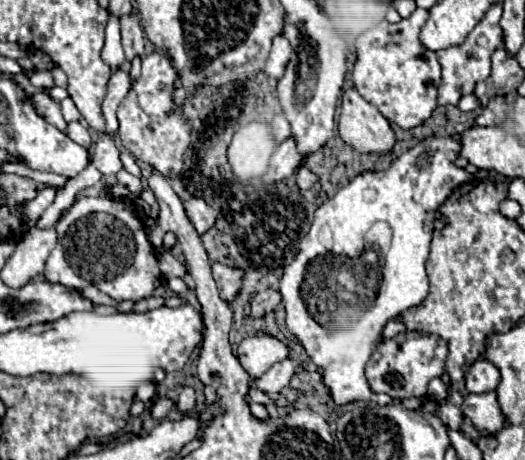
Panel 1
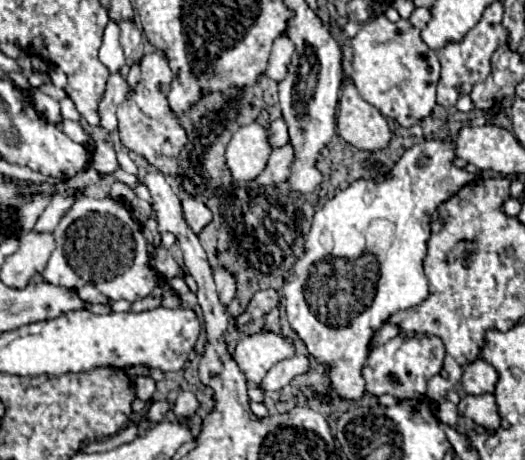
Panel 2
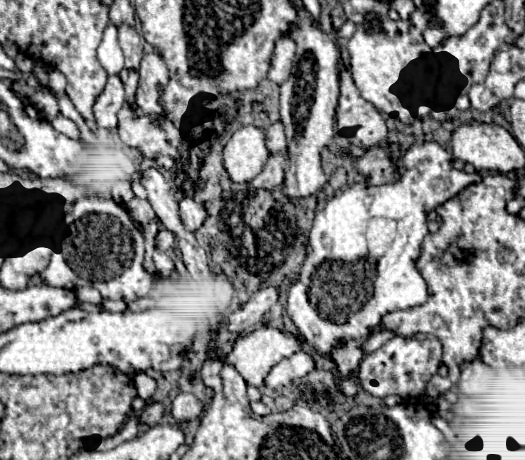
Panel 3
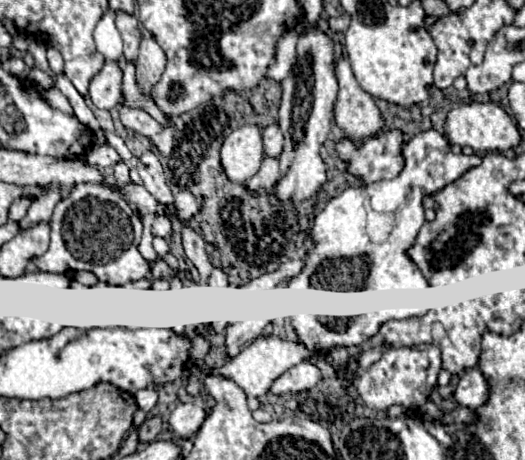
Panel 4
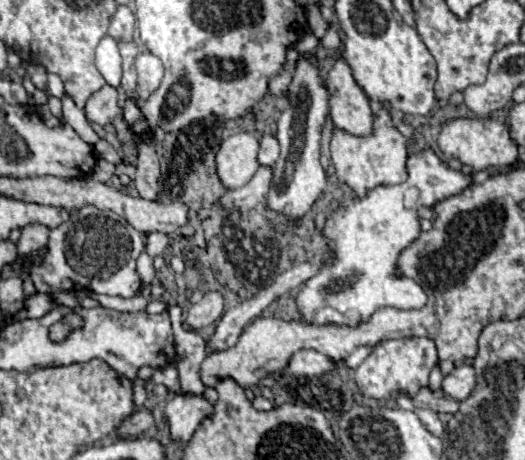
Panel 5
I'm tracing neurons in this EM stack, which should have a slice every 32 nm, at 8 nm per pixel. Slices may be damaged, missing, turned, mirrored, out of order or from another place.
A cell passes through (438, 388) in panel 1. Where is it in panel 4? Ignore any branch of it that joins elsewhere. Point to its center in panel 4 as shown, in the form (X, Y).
(482, 255)

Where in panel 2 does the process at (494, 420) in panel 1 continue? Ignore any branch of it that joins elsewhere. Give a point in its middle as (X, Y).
(483, 409)

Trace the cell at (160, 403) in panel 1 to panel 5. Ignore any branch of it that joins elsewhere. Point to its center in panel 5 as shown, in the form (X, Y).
(144, 419)

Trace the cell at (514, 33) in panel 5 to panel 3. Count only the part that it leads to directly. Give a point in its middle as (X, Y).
(464, 61)

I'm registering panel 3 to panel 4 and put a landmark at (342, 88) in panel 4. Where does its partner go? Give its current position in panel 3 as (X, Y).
(342, 94)

